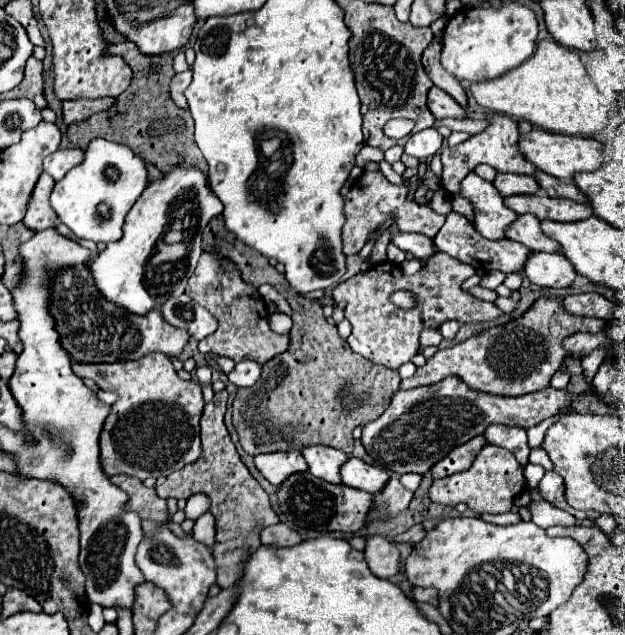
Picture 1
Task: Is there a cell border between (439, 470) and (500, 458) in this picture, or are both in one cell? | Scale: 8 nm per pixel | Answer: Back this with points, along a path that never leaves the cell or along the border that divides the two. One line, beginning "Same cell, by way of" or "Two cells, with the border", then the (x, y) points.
Two cells, with the border (434, 479), (442, 479), (461, 471), (467, 471), (473, 464), (475, 457), (479, 454), (479, 451), (487, 443)

